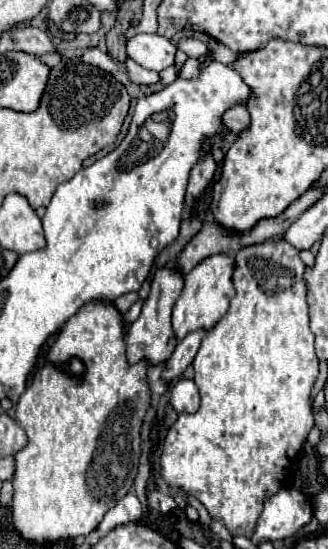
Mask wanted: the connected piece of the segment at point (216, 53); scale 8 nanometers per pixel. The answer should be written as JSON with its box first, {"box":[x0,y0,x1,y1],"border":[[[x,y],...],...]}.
{"box":[209,41,243,63],"border":[[[209,41],[209,49],[211,49],[211,57],[213,61],[227,61],[227,63],[233,63],[237,57],[241,57],[243,53],[237,53],[237,51],[231,51],[227,49],[225,45],[219,45],[219,41]]]}

